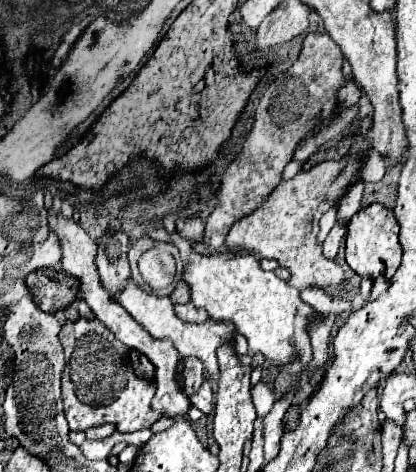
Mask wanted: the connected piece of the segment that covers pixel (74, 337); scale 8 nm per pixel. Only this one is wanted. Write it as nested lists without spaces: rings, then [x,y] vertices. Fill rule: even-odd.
[[[78,318],[76,322],[66,320],[60,330],[60,342],[66,354],[66,366],[62,370],[62,400],[64,400],[64,414],[68,420],[70,430],[88,430],[102,424],[114,424],[116,432],[136,432],[150,428],[156,420],[162,418],[160,412],[154,412],[150,402],[156,392],[156,382],[146,380],[134,374],[128,348],[116,340],[116,336],[96,318]]]

